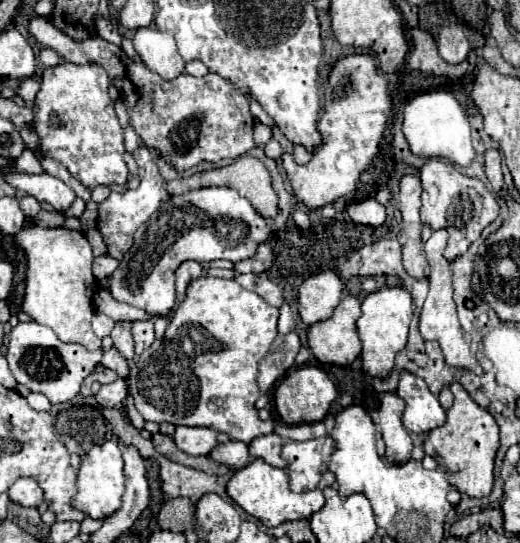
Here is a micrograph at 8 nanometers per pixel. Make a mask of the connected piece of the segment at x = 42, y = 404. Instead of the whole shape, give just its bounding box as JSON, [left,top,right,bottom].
[27,394,51,412]

